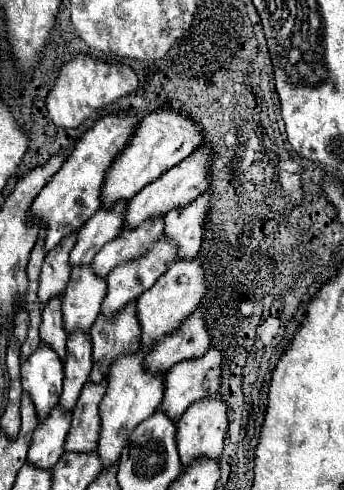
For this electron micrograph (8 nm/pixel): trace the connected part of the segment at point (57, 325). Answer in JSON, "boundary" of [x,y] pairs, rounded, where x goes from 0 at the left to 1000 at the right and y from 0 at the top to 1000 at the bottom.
{"boundary":[[[177,602],[148,606],[148,614],[137,614],[125,622],[125,655],[119,655],[119,692],[125,700],[148,704],[160,712],[160,720],[177,729],[177,737],[189,733],[189,667],[183,667],[183,647],[177,647]]]}

